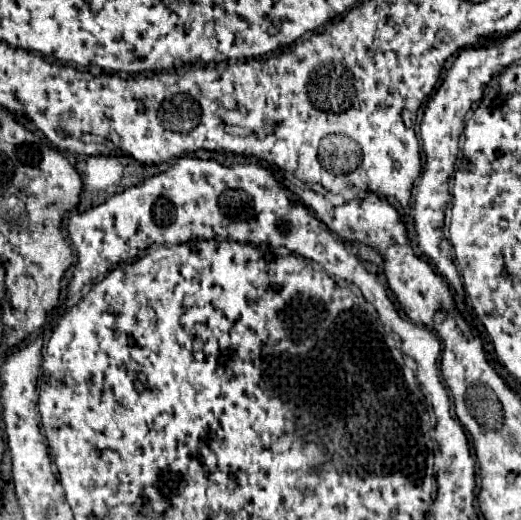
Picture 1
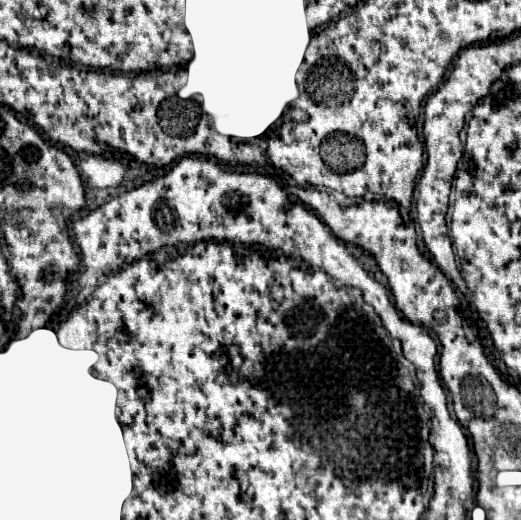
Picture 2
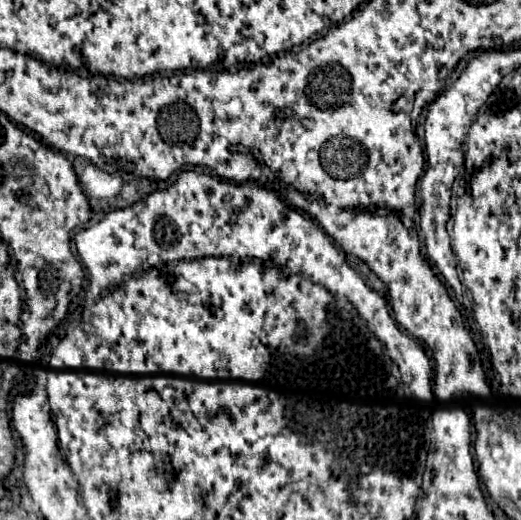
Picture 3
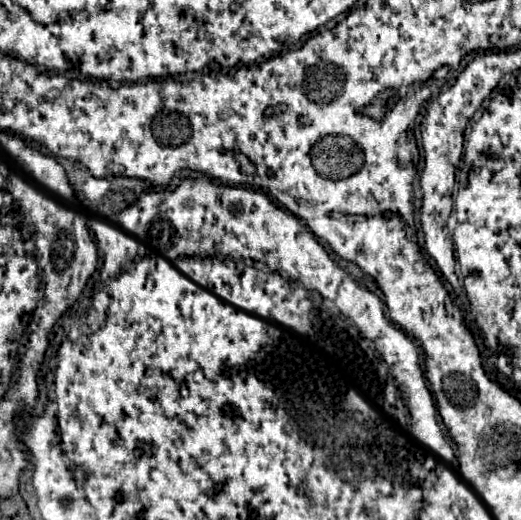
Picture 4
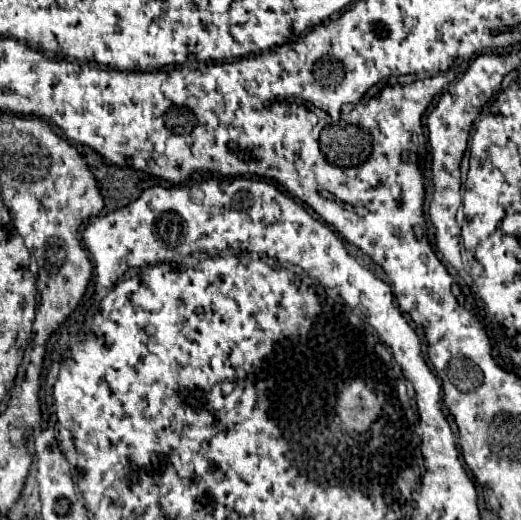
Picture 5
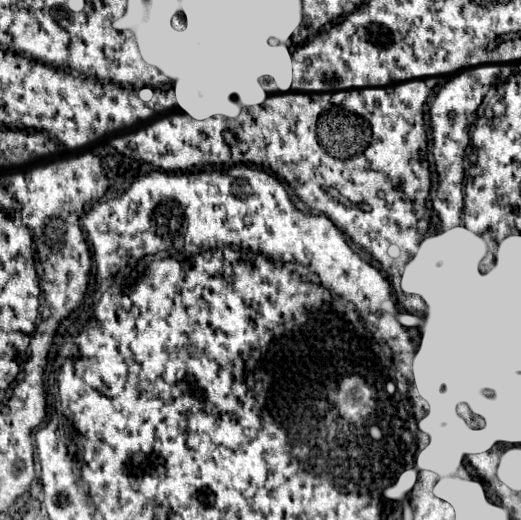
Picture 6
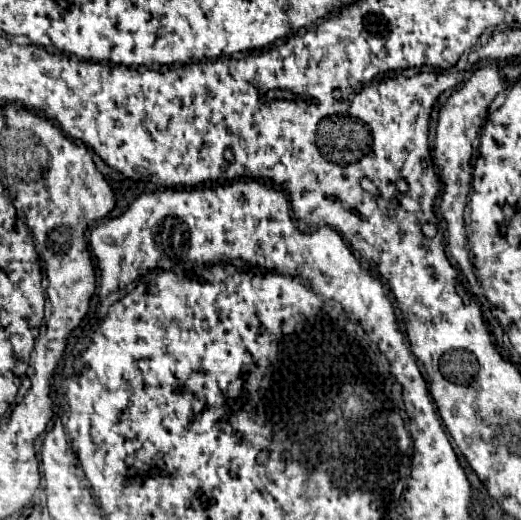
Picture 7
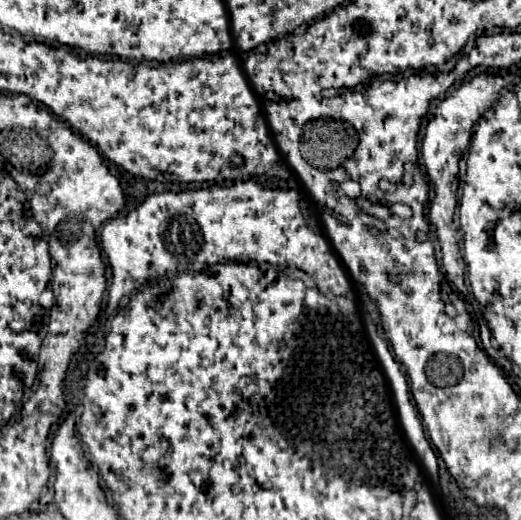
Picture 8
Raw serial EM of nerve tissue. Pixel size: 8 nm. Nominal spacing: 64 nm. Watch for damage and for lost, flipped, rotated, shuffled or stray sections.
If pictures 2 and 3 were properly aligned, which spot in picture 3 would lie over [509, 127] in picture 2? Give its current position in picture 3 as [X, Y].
[508, 134]

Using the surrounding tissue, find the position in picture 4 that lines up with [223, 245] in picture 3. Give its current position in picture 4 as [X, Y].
[218, 241]

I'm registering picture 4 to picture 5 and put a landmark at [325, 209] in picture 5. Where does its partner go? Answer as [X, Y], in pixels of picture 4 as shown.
[315, 221]

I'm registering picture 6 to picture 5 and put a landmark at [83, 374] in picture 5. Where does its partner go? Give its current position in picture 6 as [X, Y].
[82, 367]

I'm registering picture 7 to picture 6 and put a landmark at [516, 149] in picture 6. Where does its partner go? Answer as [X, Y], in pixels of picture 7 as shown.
[517, 157]

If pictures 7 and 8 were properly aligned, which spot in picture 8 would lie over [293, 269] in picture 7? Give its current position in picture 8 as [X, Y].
[306, 264]

